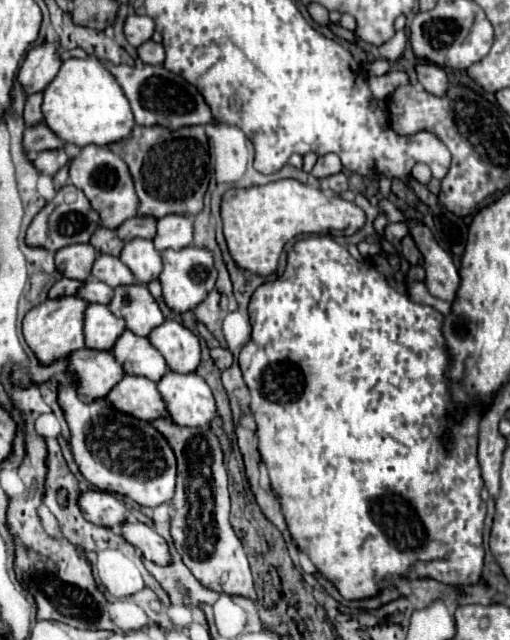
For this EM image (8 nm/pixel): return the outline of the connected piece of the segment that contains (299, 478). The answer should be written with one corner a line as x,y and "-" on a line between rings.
310,235
294,243
288,251
286,271
274,281
262,283
248,305
252,339
242,347
238,363
244,383
250,391
250,409
256,421
256,437
260,457
270,473
272,489
282,507
288,531
294,537
298,549
302,549
316,569
330,579
344,599
362,599
378,593
378,581
386,577
406,575
414,561
432,561
446,557
472,557
478,565
484,559
482,547
482,527
484,527
484,501
480,489
484,487
480,465
478,465
478,423
482,411
476,407
464,407
462,423
454,425
452,437
452,459
448,459
442,435
446,429
446,413
454,411
450,407
450,391
444,383
444,371
448,367
448,355
442,337
442,313
434,307
410,301
404,293
398,293
388,285
382,273
374,269
368,261
356,261
342,245
338,245
331,235

